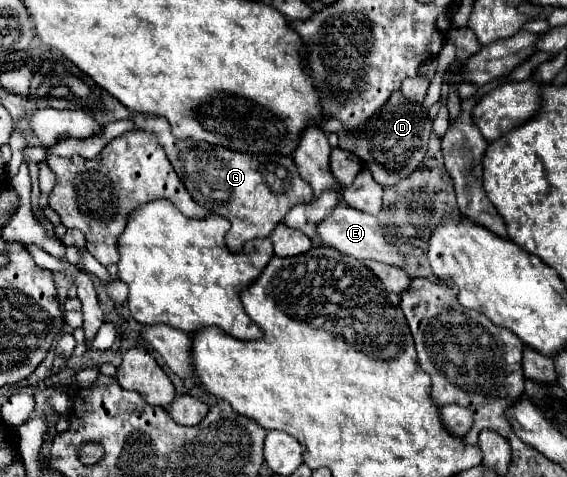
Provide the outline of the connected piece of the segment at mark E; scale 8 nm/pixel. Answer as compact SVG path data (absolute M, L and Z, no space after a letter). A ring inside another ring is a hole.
M339 203L327 219L317 223L317 235L327 247L333 247L333 249L337 249L337 251L341 251L345 255L351 255L351 257L355 257L359 261L373 259L373 261L395 265L395 267L403 267L403 257L397 253L397 249L391 243L387 243L383 239L377 217L361 213L361 211L357 211L357 209L353 209L353 207L345 205L345 203Z

